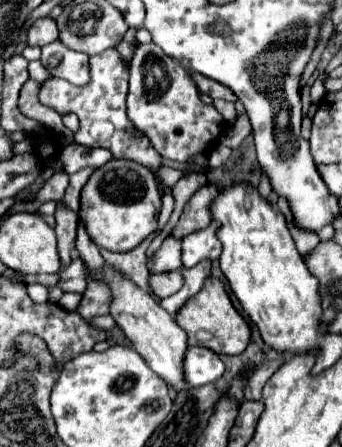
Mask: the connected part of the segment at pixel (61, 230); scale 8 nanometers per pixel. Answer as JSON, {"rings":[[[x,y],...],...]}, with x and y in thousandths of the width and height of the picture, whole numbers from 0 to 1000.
{"rings":[[[170,454],[164,463],[164,530],[170,530],[170,562],[175,562],[175,579],[181,593],[193,597],[211,584],[205,562],[216,557],[216,539],[222,539],[222,508],[228,508],[228,477],[199,468],[187,454]]]}

